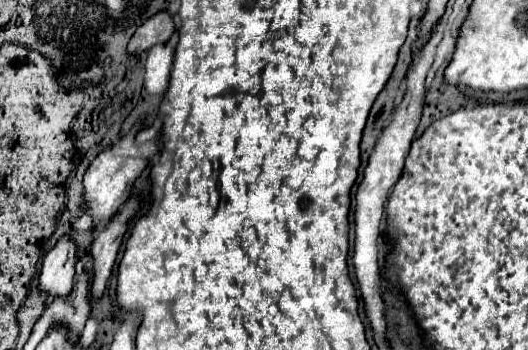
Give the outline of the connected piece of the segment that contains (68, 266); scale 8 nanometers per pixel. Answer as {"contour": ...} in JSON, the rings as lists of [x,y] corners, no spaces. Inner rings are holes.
{"contour":[[[63,236],[57,246],[45,256],[37,280],[37,290],[39,294],[45,294],[47,302],[57,296],[71,294],[75,262],[75,244],[67,236]]]}

